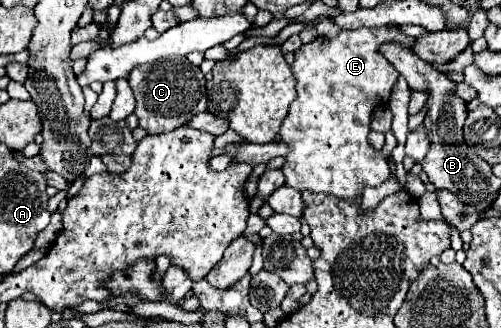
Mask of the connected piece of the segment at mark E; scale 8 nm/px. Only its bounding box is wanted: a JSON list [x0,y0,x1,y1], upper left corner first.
[280,26,416,200]

